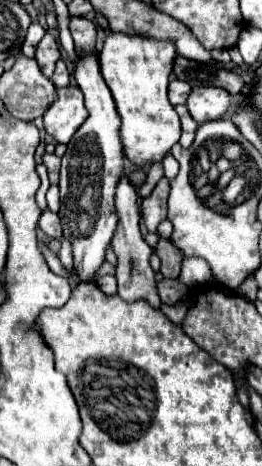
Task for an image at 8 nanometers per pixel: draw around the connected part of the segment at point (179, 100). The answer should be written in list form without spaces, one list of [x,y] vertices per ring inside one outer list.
[[[174,78],[174,80],[170,82],[170,86],[168,86],[168,98],[170,98],[170,104],[172,104],[172,106],[186,104],[188,94],[190,94],[188,82],[182,82],[182,80],[178,80],[178,78]]]

